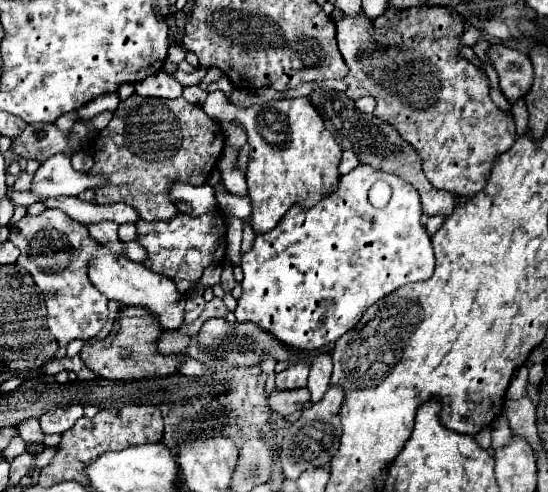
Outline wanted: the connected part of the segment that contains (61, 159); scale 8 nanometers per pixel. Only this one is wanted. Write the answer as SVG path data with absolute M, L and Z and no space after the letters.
M62 151L40 163L36 173L32 175L30 193L48 199L58 195L78 195L84 189L94 189L96 185L104 185L102 179L88 177L82 171L74 171L71 157L72 154Z

